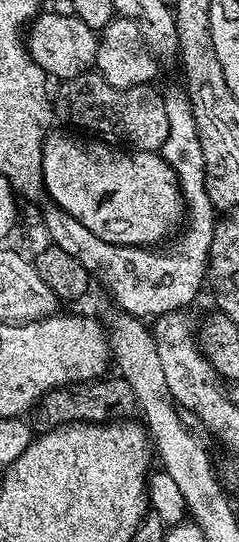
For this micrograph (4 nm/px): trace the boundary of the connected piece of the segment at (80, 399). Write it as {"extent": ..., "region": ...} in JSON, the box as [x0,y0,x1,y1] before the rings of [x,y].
{"extent":[31,375,138,432],"region":[[[120,375],[109,378],[102,377],[91,383],[74,383],[47,393],[31,412],[31,426],[34,432],[52,431],[54,427],[65,427],[68,423],[75,423],[78,420],[83,423],[100,425],[132,418],[138,406],[131,385]]]}

